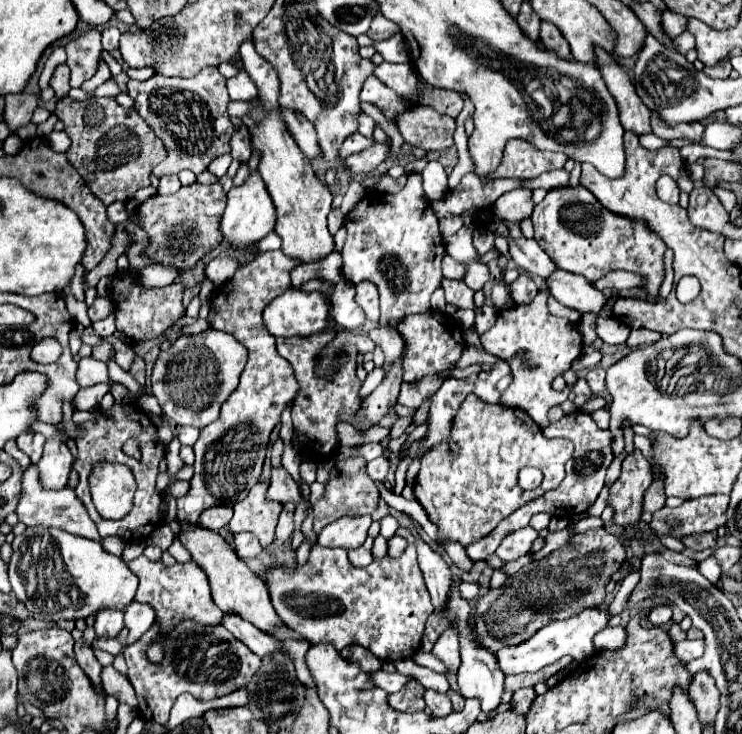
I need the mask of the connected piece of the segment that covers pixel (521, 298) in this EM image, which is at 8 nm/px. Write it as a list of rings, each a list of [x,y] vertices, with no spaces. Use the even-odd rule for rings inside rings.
[[[520,275],[512,285],[510,285],[510,295],[516,305],[528,305],[536,297],[538,287],[528,275]]]

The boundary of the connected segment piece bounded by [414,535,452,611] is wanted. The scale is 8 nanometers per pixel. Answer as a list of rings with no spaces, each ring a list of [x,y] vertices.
[[[414,535],[414,545],[416,545],[416,553],[418,553],[418,565],[420,565],[420,571],[424,575],[424,581],[426,581],[426,587],[430,591],[430,597],[432,597],[432,605],[436,607],[442,607],[442,599],[446,599],[446,591],[450,589],[450,577],[452,577],[452,571],[448,569],[446,561],[440,557],[440,553],[432,551],[422,539],[420,535]]]

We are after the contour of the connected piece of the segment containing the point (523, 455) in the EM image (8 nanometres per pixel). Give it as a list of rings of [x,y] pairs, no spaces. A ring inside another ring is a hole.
[[[468,395],[462,401],[462,405],[452,421],[450,441],[460,445],[460,453],[456,457],[450,457],[446,441],[440,445],[434,445],[420,457],[420,473],[414,481],[414,495],[416,495],[418,503],[424,507],[424,511],[428,513],[428,519],[438,527],[438,543],[440,545],[444,541],[456,541],[456,543],[462,543],[464,547],[472,545],[478,539],[486,537],[490,531],[494,531],[494,527],[502,519],[512,515],[516,509],[520,509],[522,505],[526,505],[528,501],[540,497],[540,495],[544,495],[546,491],[556,489],[564,479],[564,465],[574,453],[574,445],[568,439],[546,439],[542,435],[540,427],[530,419],[530,415],[526,415],[526,411],[514,409],[514,407],[490,405],[490,403],[484,403],[482,399],[478,399],[476,395]],[[526,465],[542,469],[544,481],[538,489],[524,491],[518,485],[518,471]]]

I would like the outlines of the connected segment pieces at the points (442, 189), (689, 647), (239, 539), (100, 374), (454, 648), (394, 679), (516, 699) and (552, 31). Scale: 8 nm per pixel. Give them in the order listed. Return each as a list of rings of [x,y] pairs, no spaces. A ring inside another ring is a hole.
[[[430,161],[424,171],[422,171],[422,179],[424,179],[424,191],[426,191],[426,197],[430,201],[434,199],[442,199],[448,191],[448,185],[446,185],[446,171],[444,167],[438,163],[438,161]]]
[[[696,639],[696,641],[678,641],[678,643],[672,643],[672,649],[674,649],[674,655],[682,661],[690,661],[690,659],[696,659],[704,653],[704,641],[702,639]]]
[[[250,533],[234,535],[234,549],[236,549],[236,555],[240,559],[244,559],[244,561],[250,561],[250,559],[258,557],[260,551],[262,551],[258,539],[254,535],[250,535]]]
[[[92,357],[80,359],[80,365],[78,365],[78,385],[80,387],[90,387],[90,385],[96,385],[96,383],[104,383],[108,379],[110,377],[108,377],[106,363],[96,361]]]
[[[446,631],[446,635],[442,635],[434,649],[432,649],[432,655],[438,657],[446,669],[450,673],[456,673],[458,667],[460,667],[460,653],[458,653],[458,639],[454,639],[454,631]]]
[[[378,671],[378,673],[372,675],[372,679],[374,679],[374,685],[382,687],[388,693],[394,693],[394,691],[398,691],[402,687],[402,683],[406,683],[408,677],[406,675],[400,675],[400,673],[384,673],[384,671]]]
[[[534,687],[516,691],[514,697],[512,697],[512,709],[514,709],[518,715],[526,717],[526,713],[528,713],[528,709],[530,709],[530,705],[532,705],[532,699],[536,699],[536,691],[534,691]]]
[[[542,23],[542,27],[540,27],[540,41],[542,41],[542,45],[544,45],[546,51],[556,53],[556,55],[558,55],[560,59],[564,59],[564,61],[574,61],[566,39],[562,37],[562,33],[560,33],[554,25]]]

